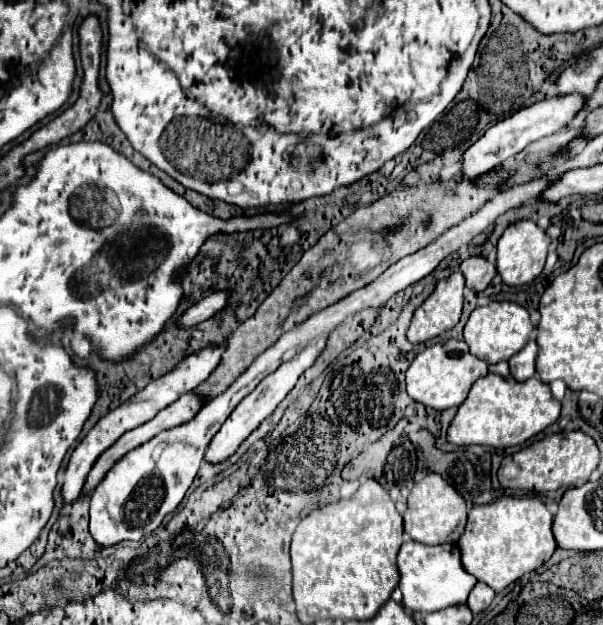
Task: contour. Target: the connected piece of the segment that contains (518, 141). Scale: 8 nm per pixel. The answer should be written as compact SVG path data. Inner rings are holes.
M571 93L565 97L545 97L529 107L519 109L515 115L511 115L511 117L499 121L497 125L493 125L491 129L487 129L487 133L463 153L463 171L461 173L471 179L471 177L477 177L481 173L495 169L497 165L501 165L509 157L525 151L531 143L539 141L541 137L553 135L559 129L567 127L567 123L571 123L579 115L579 111L585 109L585 103L587 103L585 95Z

